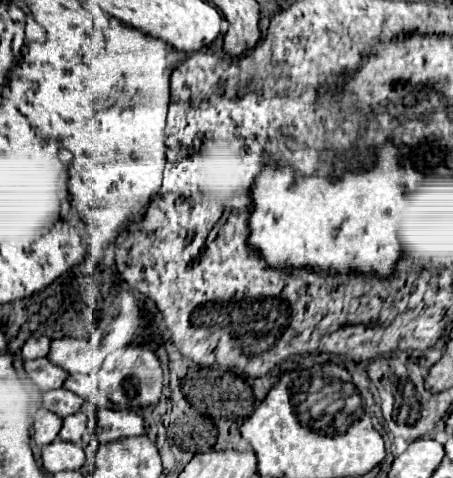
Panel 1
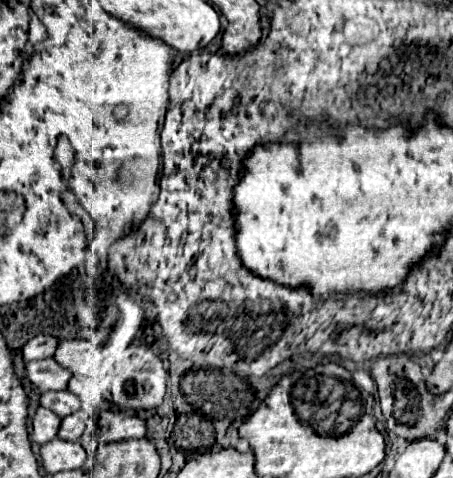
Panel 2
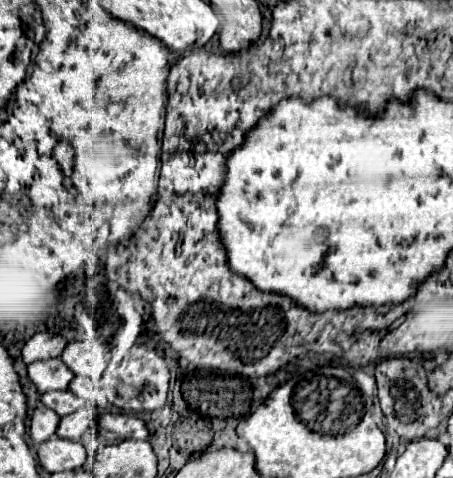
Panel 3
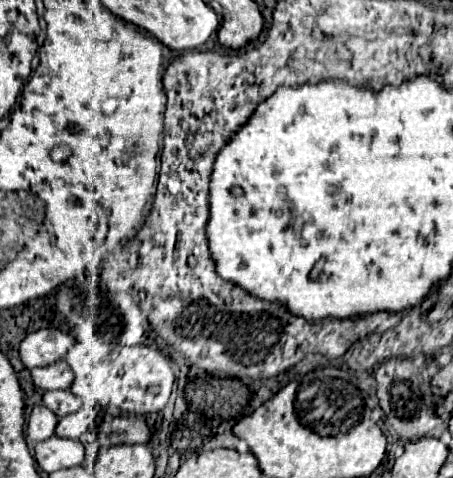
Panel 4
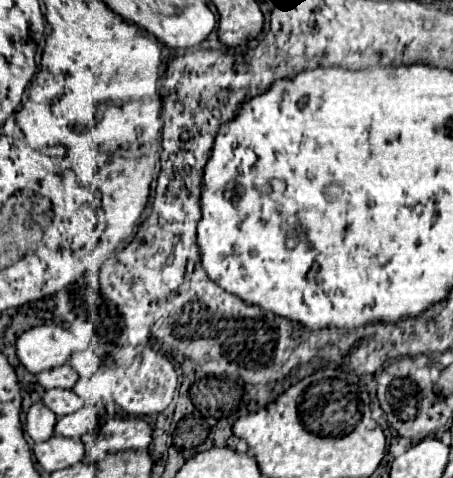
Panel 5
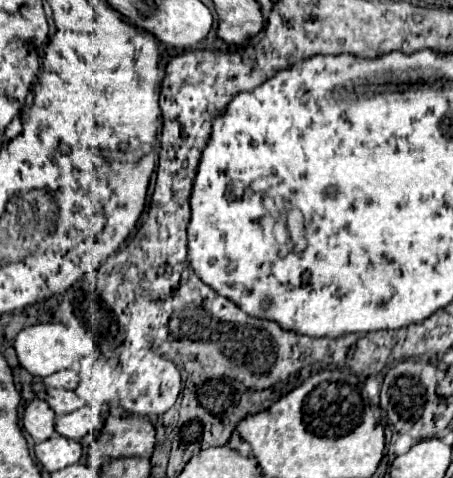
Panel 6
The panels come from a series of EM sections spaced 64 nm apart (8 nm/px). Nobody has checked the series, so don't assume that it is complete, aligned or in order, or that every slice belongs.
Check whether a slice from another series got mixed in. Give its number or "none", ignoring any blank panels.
none

